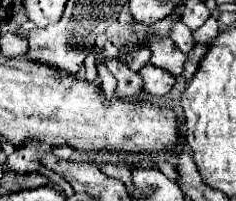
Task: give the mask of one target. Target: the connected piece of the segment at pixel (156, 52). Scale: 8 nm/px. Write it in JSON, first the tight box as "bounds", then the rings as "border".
{"bounds":[149,37,187,77],"border":[[[149,37],[151,39],[151,65],[161,67],[169,71],[173,77],[179,77],[183,73],[183,65],[187,61],[187,55],[177,49],[173,39],[169,37]]]}

